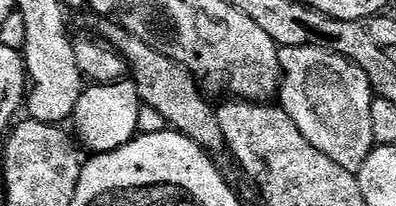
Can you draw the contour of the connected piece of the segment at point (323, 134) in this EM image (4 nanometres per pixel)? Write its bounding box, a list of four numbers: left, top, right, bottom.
[282,46,374,172]

